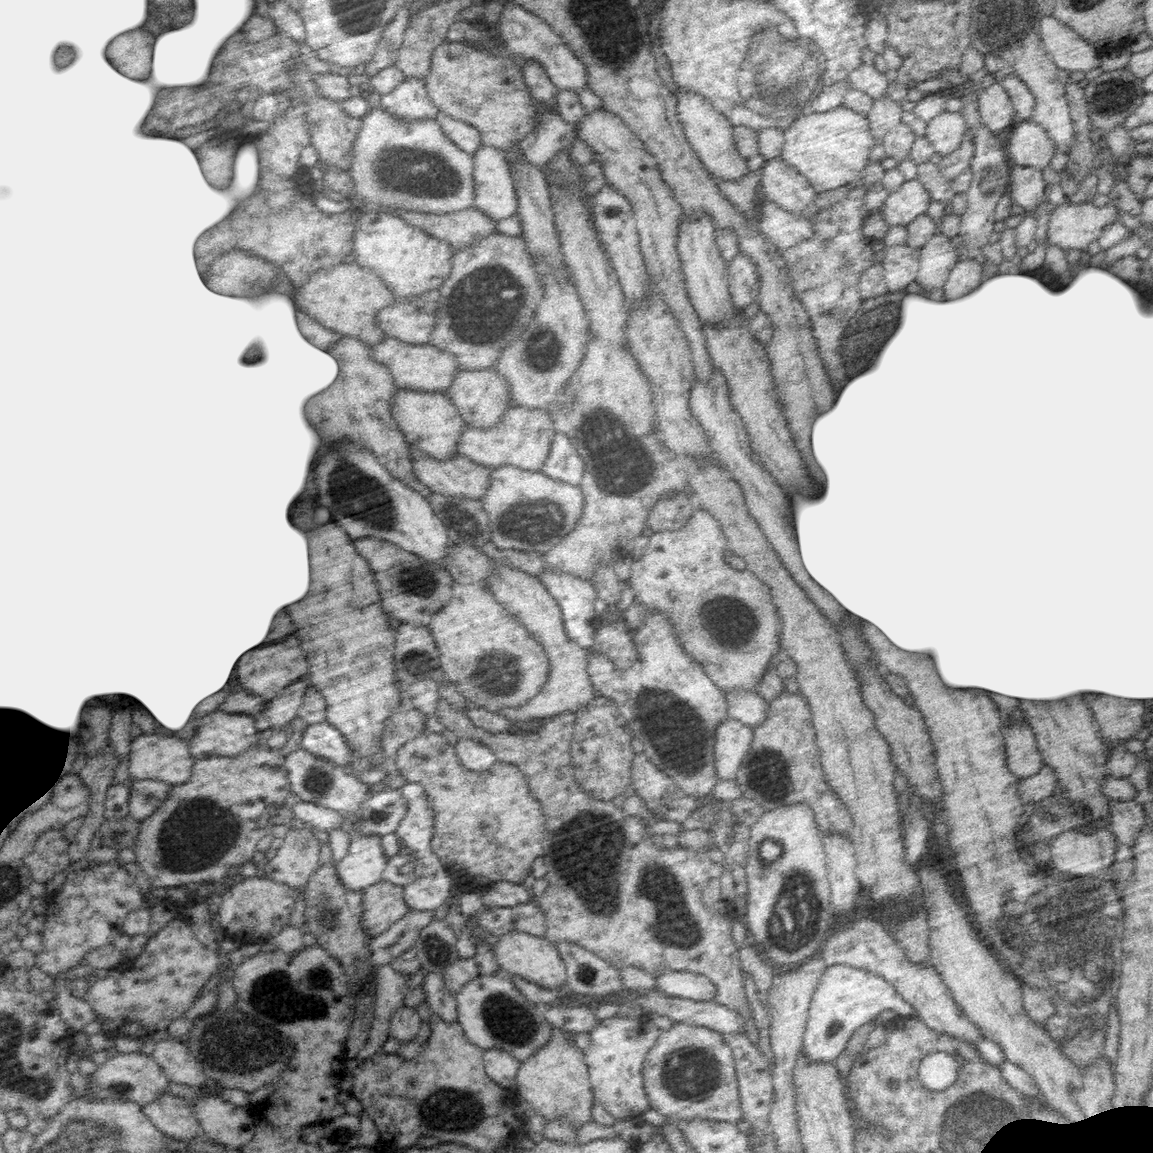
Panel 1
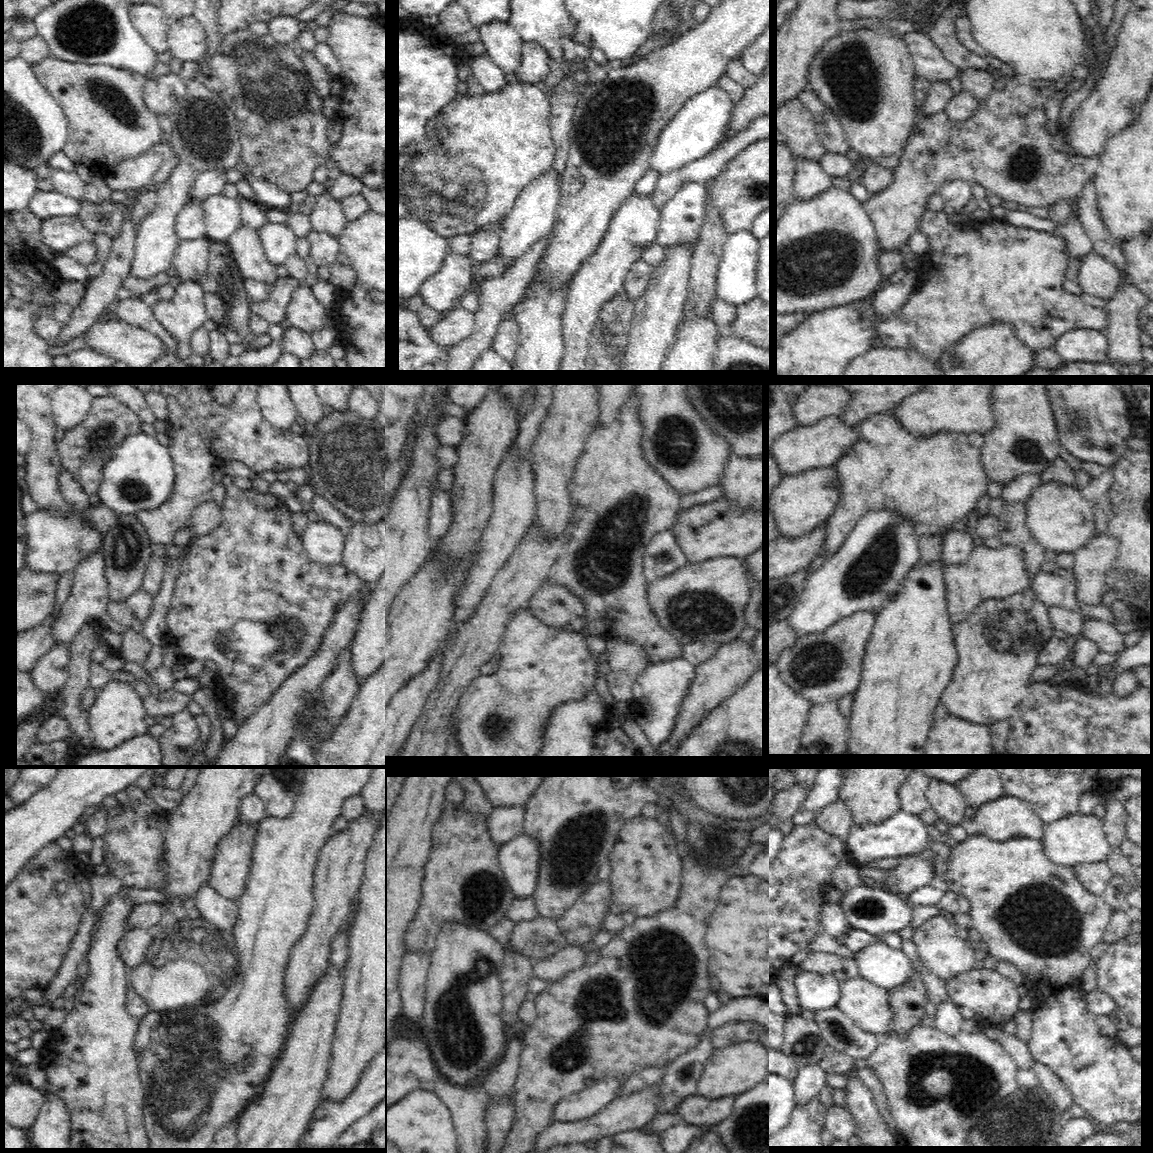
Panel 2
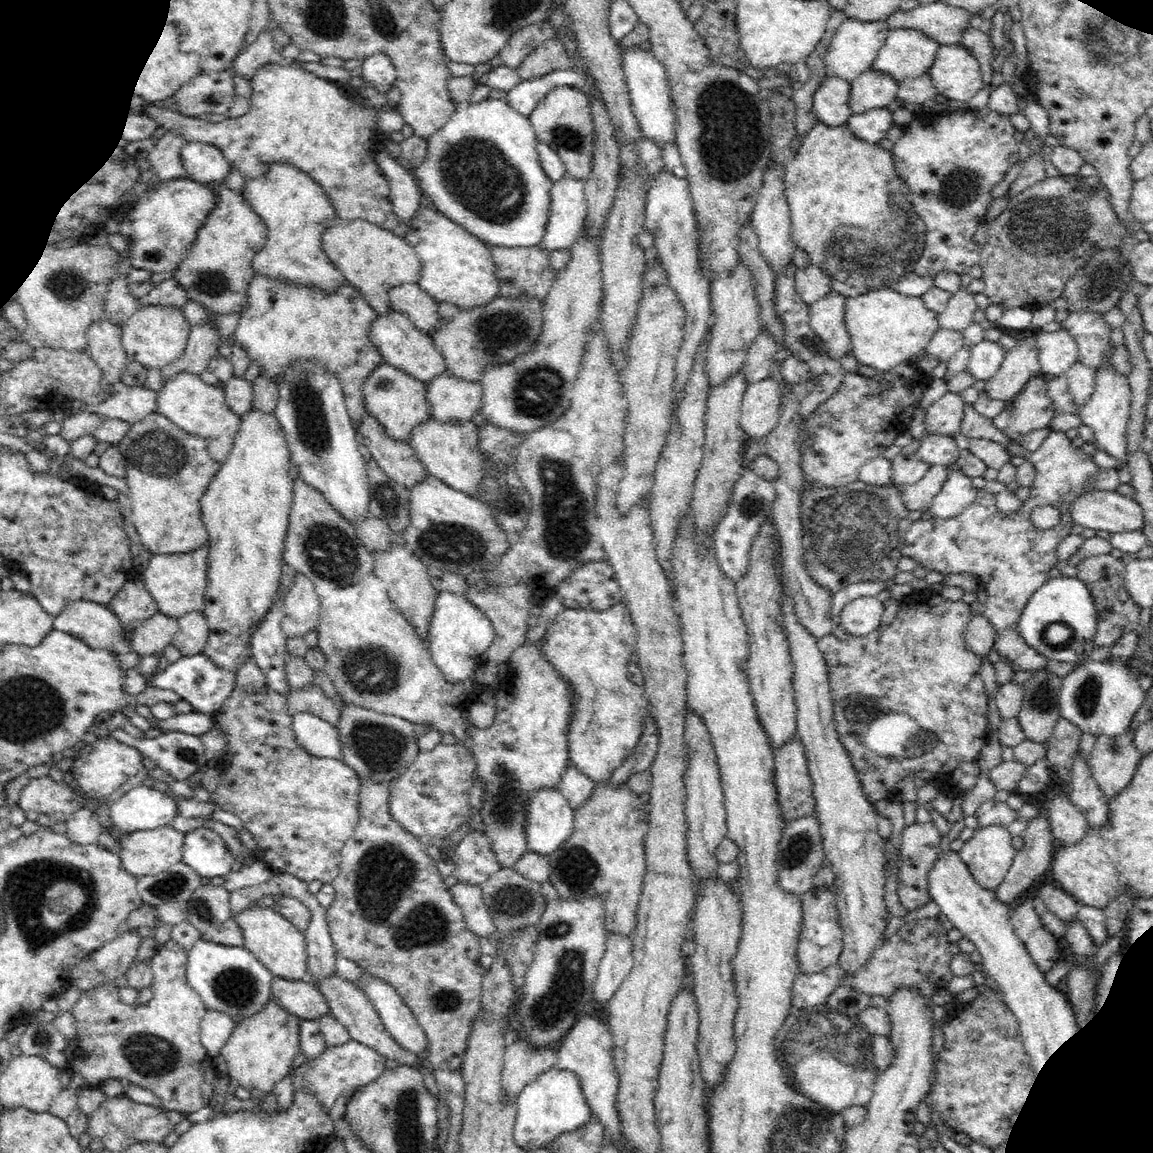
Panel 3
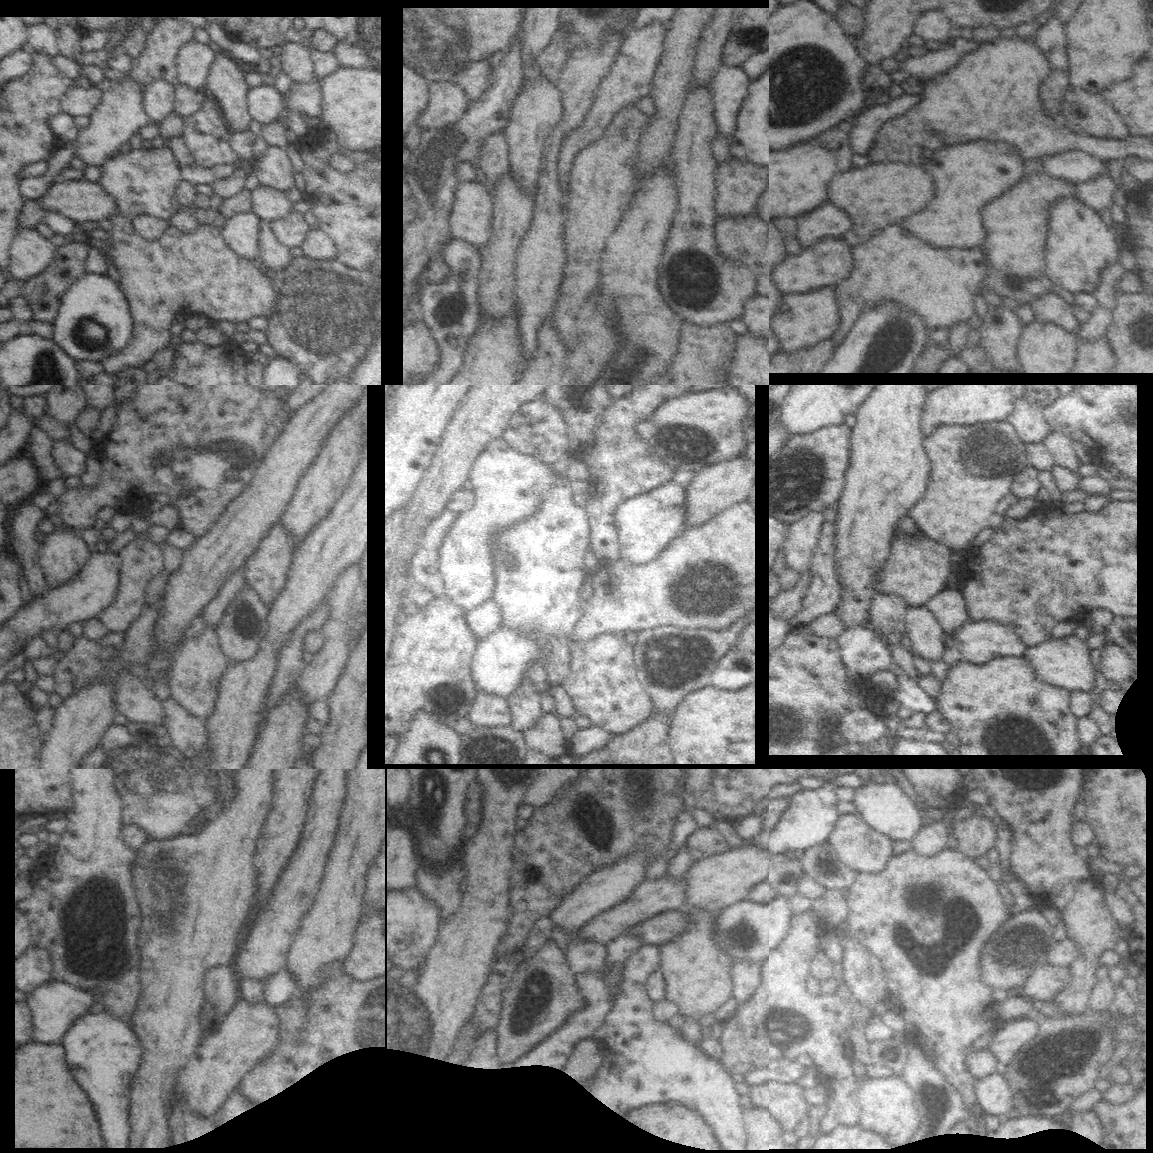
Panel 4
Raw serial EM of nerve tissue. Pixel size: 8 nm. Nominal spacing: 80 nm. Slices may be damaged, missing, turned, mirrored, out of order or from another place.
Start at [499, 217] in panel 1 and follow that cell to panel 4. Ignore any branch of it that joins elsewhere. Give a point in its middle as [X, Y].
[731, 86]

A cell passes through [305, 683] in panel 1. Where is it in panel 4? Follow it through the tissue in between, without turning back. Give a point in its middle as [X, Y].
[928, 638]

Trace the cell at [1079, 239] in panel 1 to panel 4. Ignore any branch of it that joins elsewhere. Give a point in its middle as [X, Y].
[82, 200]

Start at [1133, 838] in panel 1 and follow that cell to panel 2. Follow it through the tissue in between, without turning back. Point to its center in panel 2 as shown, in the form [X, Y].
[134, 947]

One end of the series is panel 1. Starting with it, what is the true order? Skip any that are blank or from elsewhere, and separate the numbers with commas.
1, 2, 3, 4

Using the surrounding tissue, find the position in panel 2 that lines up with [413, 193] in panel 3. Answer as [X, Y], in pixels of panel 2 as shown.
[882, 299]

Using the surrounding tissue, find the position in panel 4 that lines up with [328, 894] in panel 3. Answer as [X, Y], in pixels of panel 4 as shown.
[686, 817]

